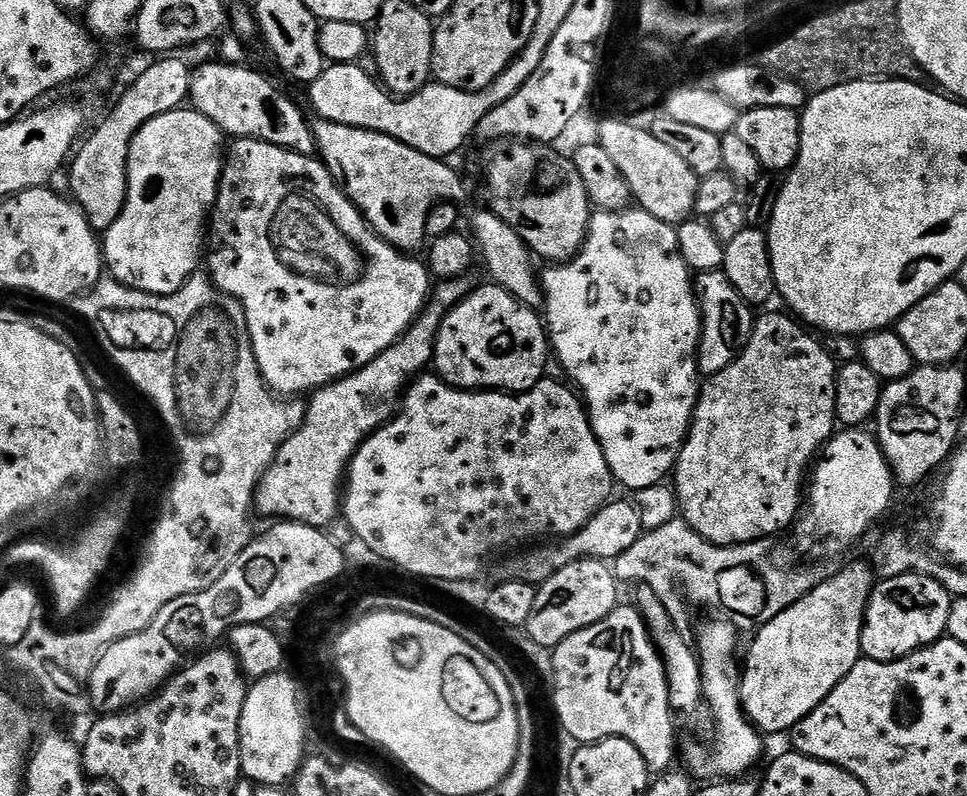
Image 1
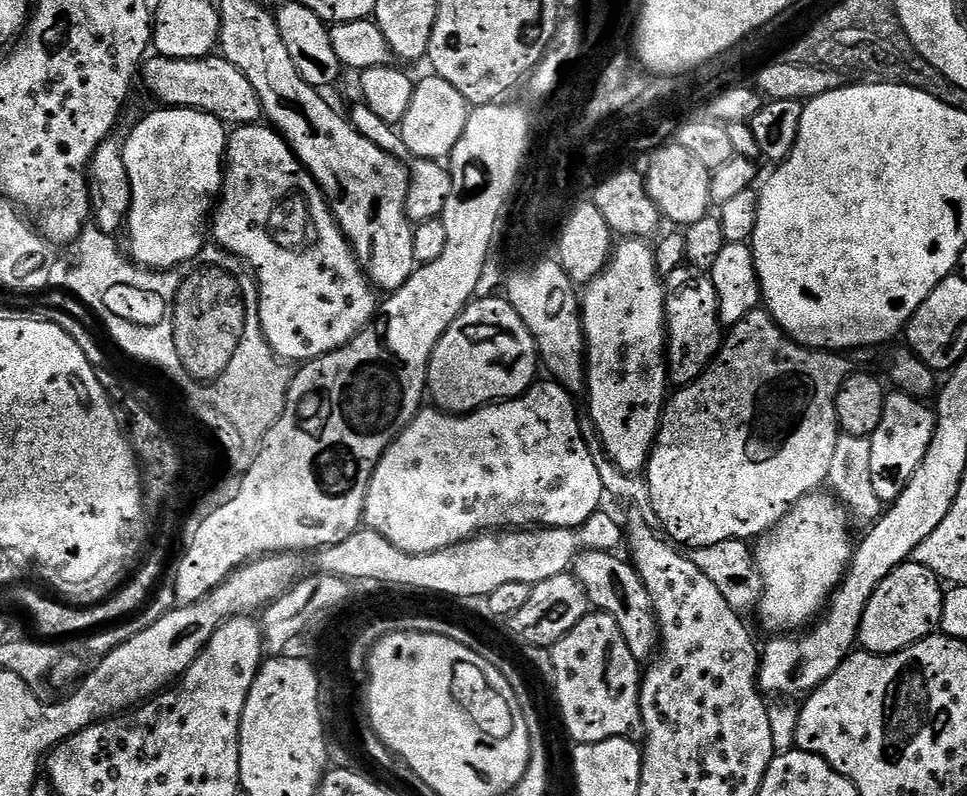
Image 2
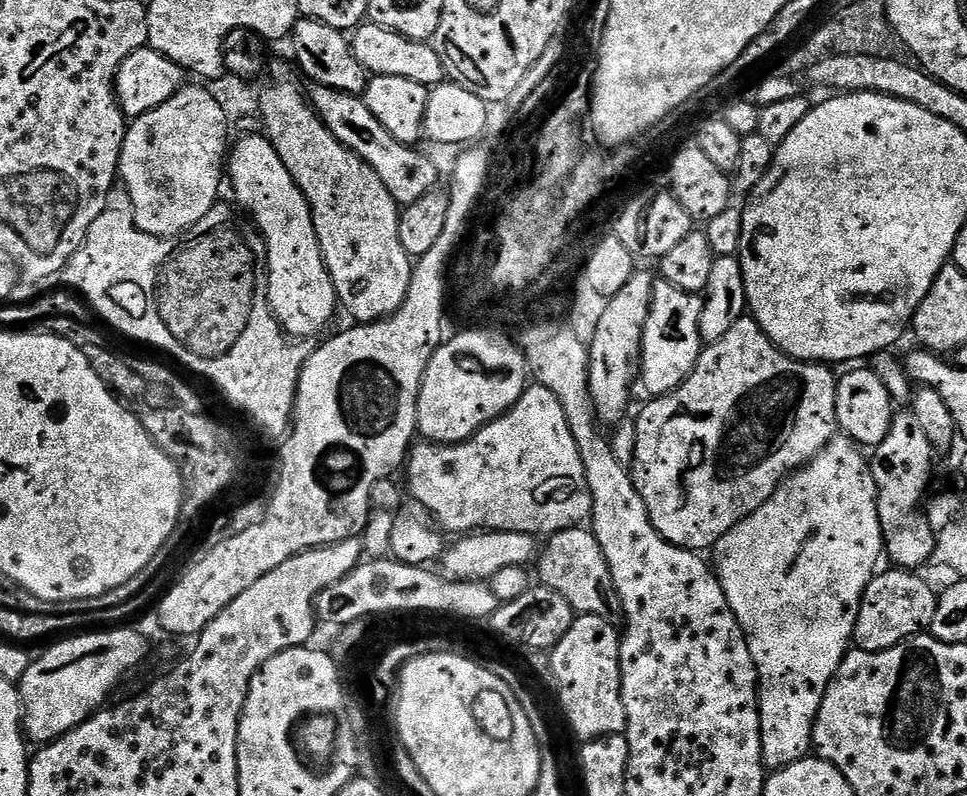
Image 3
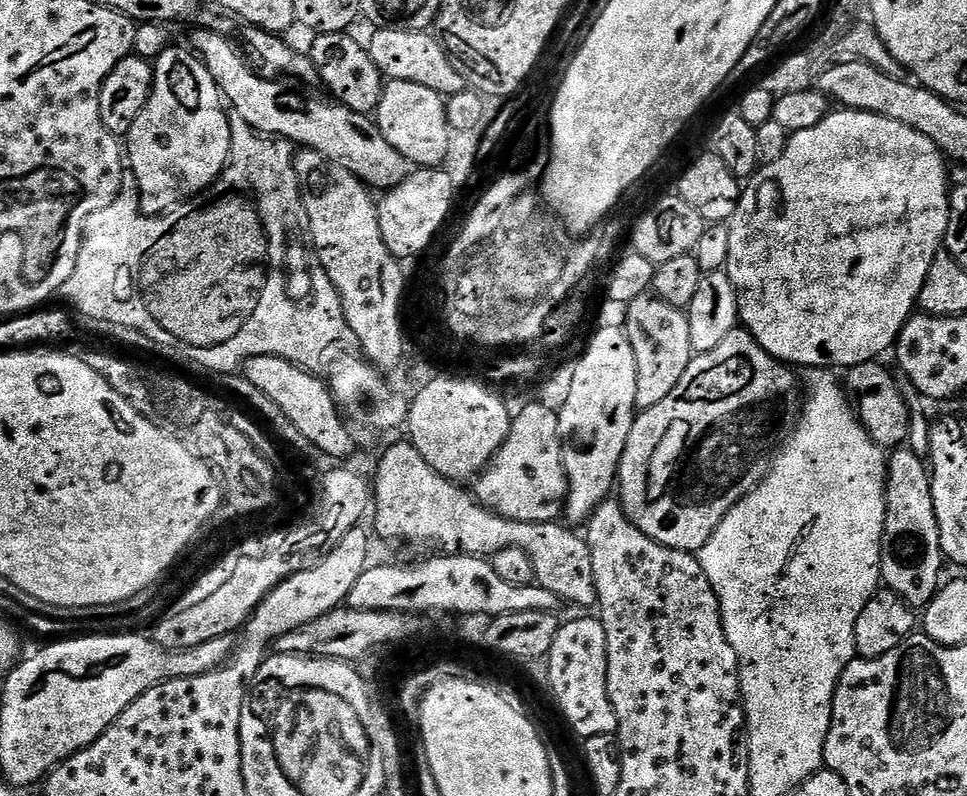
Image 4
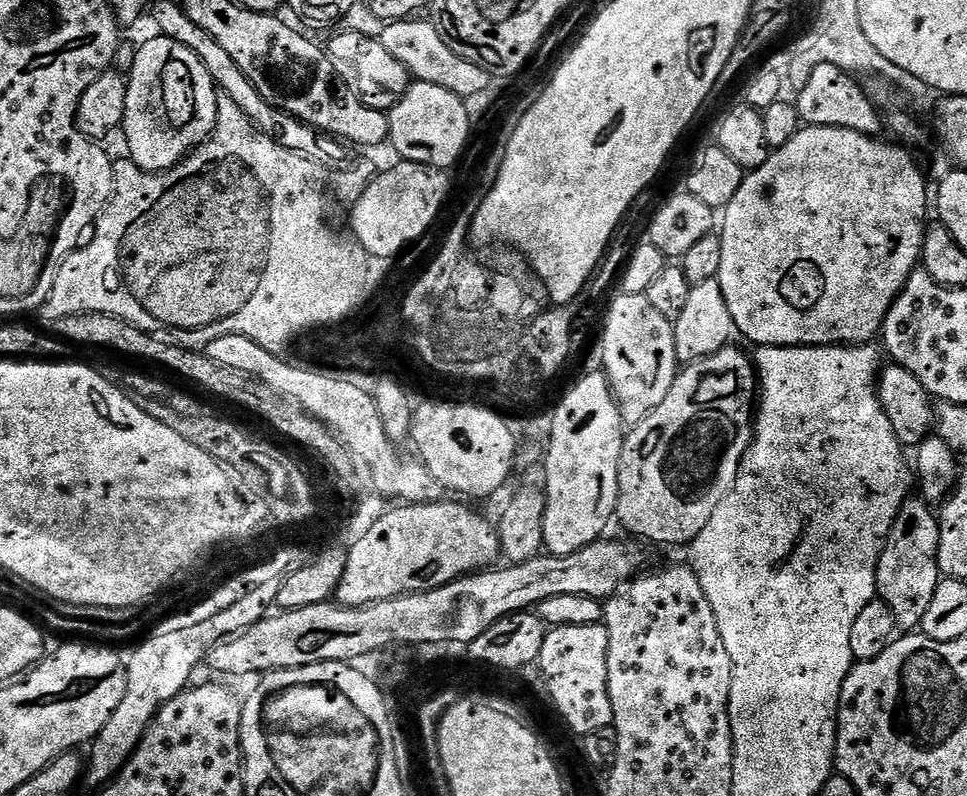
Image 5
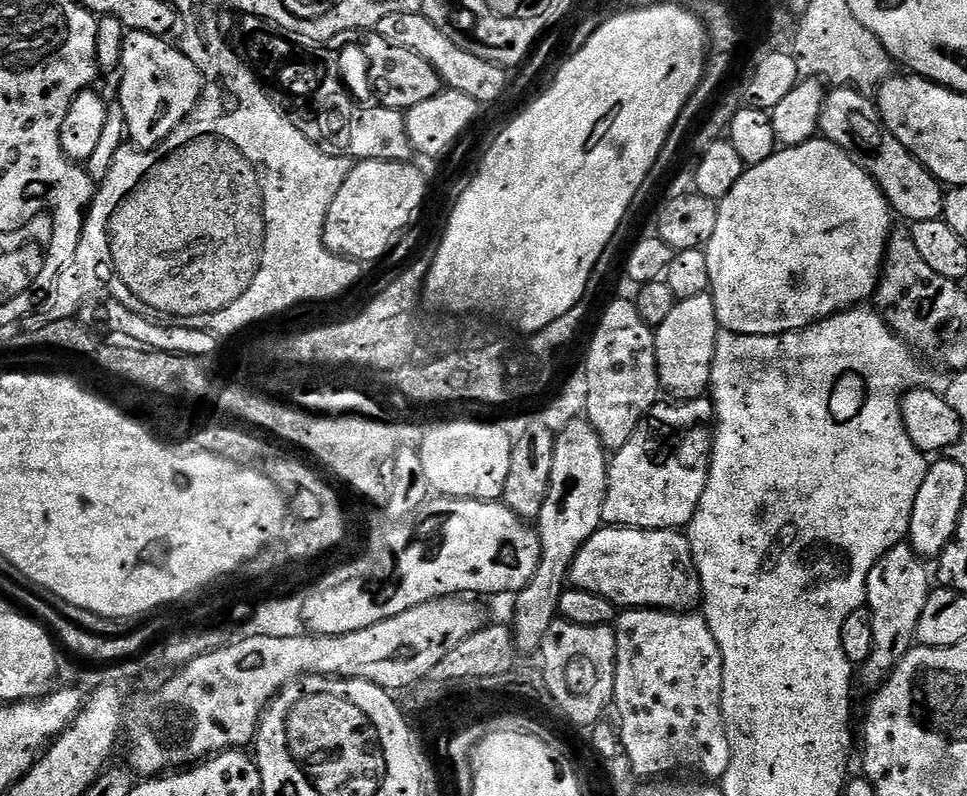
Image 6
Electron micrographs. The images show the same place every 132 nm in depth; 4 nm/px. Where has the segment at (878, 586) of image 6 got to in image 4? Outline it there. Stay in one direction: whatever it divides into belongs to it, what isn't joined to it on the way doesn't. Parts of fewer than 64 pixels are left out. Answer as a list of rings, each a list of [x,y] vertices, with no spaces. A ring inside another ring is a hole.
[[[901,446],[888,456],[888,513],[880,551],[883,583],[908,604],[927,606],[941,587],[940,571],[943,568],[946,568],[946,561],[938,538],[938,518],[934,518],[929,465],[925,457]]]

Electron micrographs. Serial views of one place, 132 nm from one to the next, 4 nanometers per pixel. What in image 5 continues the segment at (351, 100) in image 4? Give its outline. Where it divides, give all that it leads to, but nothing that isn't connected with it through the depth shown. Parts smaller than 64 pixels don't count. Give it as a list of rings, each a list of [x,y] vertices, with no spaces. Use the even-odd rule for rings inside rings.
[[[343,30],[337,33],[326,43],[327,63],[344,78],[350,77],[352,68],[356,71],[354,89],[365,108],[373,108],[385,114],[391,112],[392,107],[406,94],[410,83],[406,66],[402,66],[402,62],[398,62],[398,58],[394,58],[394,54],[390,54],[390,50],[386,50],[379,39]]]

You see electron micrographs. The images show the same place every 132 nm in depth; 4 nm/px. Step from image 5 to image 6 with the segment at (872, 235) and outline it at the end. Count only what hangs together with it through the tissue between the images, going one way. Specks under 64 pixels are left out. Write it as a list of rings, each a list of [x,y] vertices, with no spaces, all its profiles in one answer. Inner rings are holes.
[[[817,138],[815,140],[808,140],[806,143],[799,144],[793,148],[781,147],[770,158],[766,158],[766,162],[745,167],[742,178],[738,178],[738,182],[734,182],[734,190],[730,190],[730,194],[726,194],[726,198],[719,200],[718,226],[714,230],[714,238],[710,238],[707,248],[704,249],[706,262],[710,265],[710,295],[716,307],[716,317],[721,329],[725,332],[737,332],[739,336],[781,336],[787,332],[797,332],[803,328],[808,328],[811,324],[816,324],[820,320],[837,316],[839,312],[846,312],[853,306],[860,306],[865,302],[871,301],[876,295],[876,288],[880,285],[880,269],[884,267],[884,251],[888,249],[888,239],[892,236],[893,227],[894,213],[892,207],[888,204],[888,199],[884,196],[882,189],[876,185],[876,179],[853,156],[846,154],[841,148],[829,142],[829,140]]]

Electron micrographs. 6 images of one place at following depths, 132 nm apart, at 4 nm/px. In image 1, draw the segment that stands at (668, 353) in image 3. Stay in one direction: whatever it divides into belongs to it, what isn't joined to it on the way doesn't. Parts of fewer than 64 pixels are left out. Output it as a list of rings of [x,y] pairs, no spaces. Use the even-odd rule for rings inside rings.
[[[722,270],[699,273],[694,280],[694,291],[696,300],[700,303],[700,349],[697,350],[696,357],[701,377],[707,378],[726,370],[726,366],[730,366],[730,362],[734,362],[736,355],[748,345],[754,323],[754,308],[741,298],[738,290],[734,290],[730,278],[726,278],[726,274]]]

